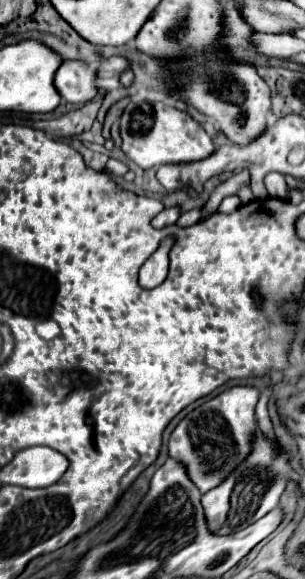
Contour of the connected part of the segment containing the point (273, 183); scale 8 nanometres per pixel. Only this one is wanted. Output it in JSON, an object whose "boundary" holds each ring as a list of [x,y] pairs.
{"boundary":[[[268,173],[266,179],[264,179],[264,185],[266,185],[270,197],[286,199],[286,195],[288,195],[288,185],[286,185],[284,175],[280,175],[280,173]]]}

